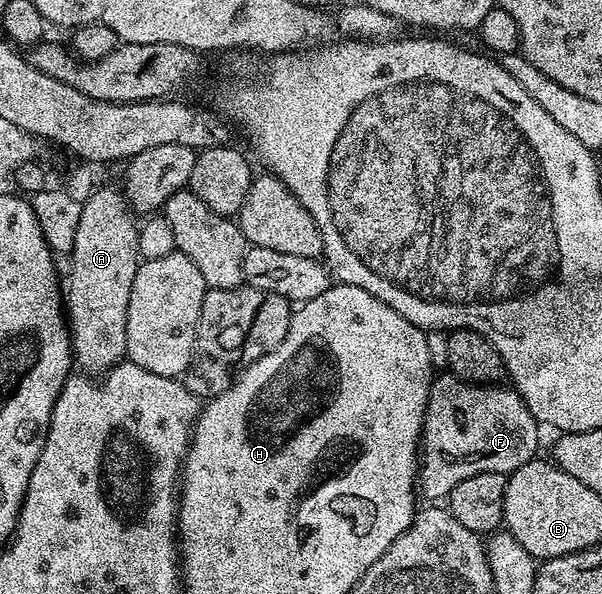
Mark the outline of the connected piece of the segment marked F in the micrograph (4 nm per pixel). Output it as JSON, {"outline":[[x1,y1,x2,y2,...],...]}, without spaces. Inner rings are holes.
{"outline":[[450,372,433,377,428,407,424,413,424,432,420,436,418,454,418,490,428,500,447,499,454,484,470,480,482,472,513,474,522,464,537,457,536,445,540,442,540,430,536,417,526,408,522,396,515,388,504,384,473,384,456,378]]}

